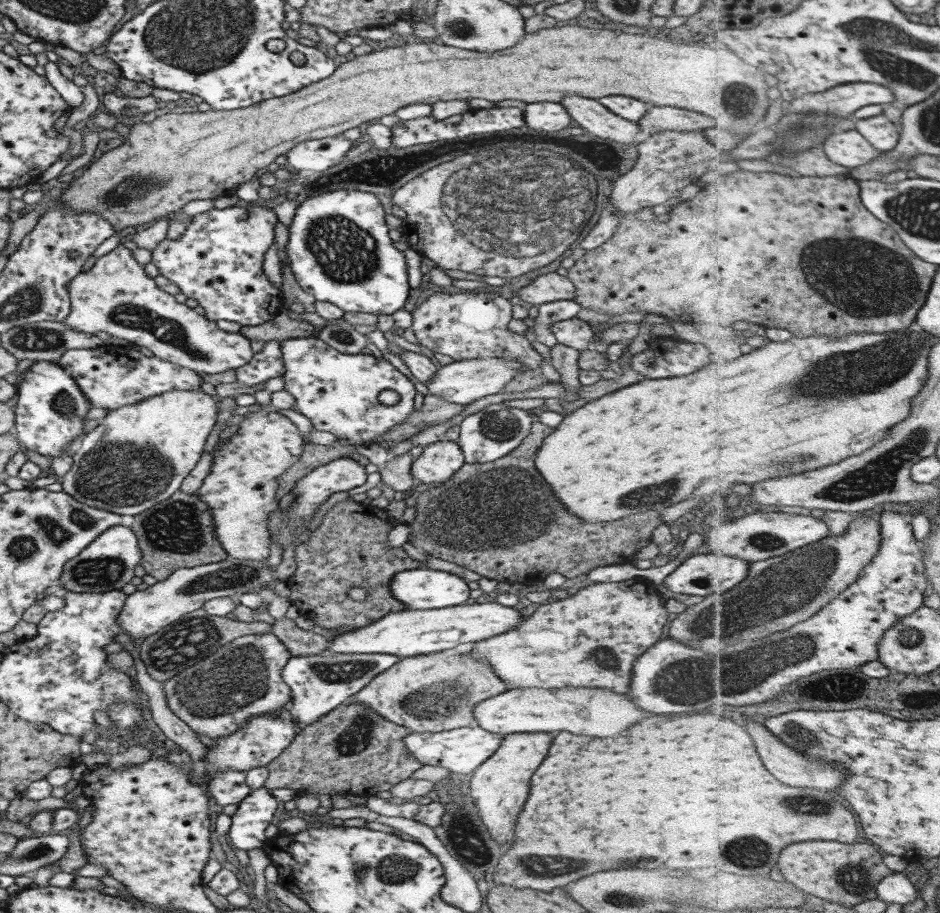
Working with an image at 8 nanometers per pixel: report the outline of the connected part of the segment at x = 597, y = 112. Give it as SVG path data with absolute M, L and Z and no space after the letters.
M578 95L562 98L559 102L569 112L571 119L577 122L579 126L598 138L607 138L610 141L616 141L620 144L630 144L634 136L640 131L639 124L632 122L610 112L601 102L596 102L593 98L580 98Z

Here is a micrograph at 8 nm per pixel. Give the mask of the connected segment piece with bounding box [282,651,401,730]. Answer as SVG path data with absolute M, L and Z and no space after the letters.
M329 651L310 656L291 656L284 665L282 679L292 690L290 718L298 729L316 724L334 708L341 706L365 688L376 675L390 669L401 657L391 654L331 654Z

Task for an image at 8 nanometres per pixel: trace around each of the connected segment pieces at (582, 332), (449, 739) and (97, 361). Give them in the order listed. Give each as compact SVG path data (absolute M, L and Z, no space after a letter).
M578 317L555 322L552 326L552 334L556 336L559 344L579 351L593 348L595 345L595 334L591 326L586 321L578 319Z
M470 726L455 727L454 730L445 730L438 733L411 732L404 738L404 745L414 755L414 758L424 765L442 766L442 768L450 770L451 773L471 776L478 766L488 760L498 750L502 740L504 740L502 735L487 732L487 730L478 726Z
M111 343L93 349L67 350L58 363L66 371L69 370L69 375L77 382L91 408L106 408L109 411L138 404L145 398L152 398L170 390L198 390L203 380L192 369L154 355L145 356L135 347L126 348Z

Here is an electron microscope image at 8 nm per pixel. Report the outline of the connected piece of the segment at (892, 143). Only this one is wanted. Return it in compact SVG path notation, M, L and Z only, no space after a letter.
M886 114L857 120L856 129L882 152L893 151L901 144L902 126Z

